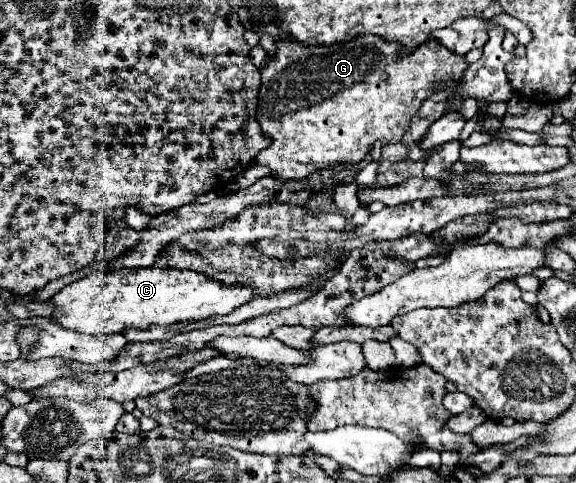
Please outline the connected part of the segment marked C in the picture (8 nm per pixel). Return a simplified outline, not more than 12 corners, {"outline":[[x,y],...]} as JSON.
{"outline":[[188,269],[94,273],[50,301],[108,337],[228,315],[252,299]]}

